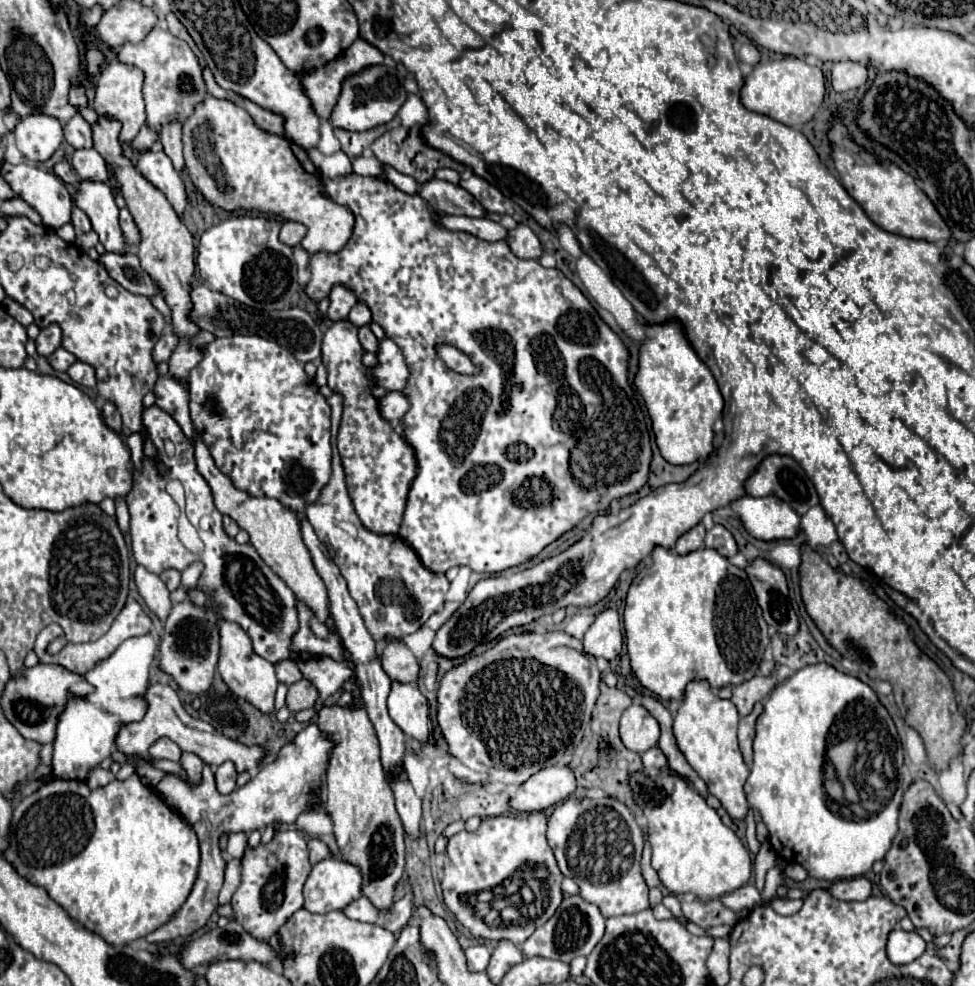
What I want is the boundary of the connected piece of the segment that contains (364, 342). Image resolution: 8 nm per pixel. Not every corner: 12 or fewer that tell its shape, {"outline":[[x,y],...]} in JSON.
{"outline":[[369,326],[359,328],[359,342],[367,352],[377,352],[377,338]]}

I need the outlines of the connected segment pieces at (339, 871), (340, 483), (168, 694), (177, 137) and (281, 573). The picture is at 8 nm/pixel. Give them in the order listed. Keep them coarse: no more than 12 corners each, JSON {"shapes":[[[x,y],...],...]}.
{"shapes":[[[343,860],[313,866],[303,908],[325,914],[361,896],[361,872]],[[335,444],[305,516],[375,642],[417,632],[445,574],[357,518]],[[151,684],[143,720],[119,728],[115,748],[145,756],[167,736],[205,764],[237,772],[265,756],[185,712],[173,688]],[[181,124],[163,126],[161,144],[175,170],[185,168]],[[195,432],[197,472],[217,510],[249,532],[265,564],[313,608],[327,636],[323,580],[297,514],[237,490]]]}

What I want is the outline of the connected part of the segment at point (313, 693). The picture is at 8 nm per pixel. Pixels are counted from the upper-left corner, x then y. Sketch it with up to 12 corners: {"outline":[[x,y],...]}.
{"outline":[[309,680],[289,686],[287,708],[299,712],[313,708],[319,698]]}

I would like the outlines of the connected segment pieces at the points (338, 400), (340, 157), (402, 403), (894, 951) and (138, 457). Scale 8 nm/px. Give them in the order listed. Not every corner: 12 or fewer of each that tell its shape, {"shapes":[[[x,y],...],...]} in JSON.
{"shapes":[[[343,396],[327,398],[331,406],[331,434],[335,438],[341,424]],[[317,148],[307,154],[323,178],[353,174],[345,152],[325,156]],[[389,392],[377,398],[385,420],[401,418],[409,410],[407,396]],[[895,928],[889,934],[887,958],[909,964],[925,952],[917,932]],[[131,432],[125,446],[131,452],[131,460],[141,464],[143,460],[143,436]]]}

